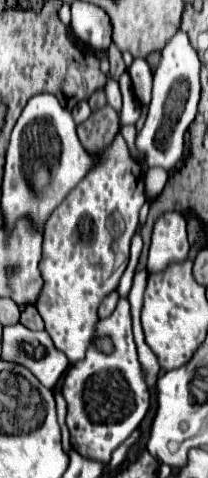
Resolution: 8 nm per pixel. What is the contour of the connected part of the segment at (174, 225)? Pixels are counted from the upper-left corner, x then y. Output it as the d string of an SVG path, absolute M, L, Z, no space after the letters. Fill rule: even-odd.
M166 213L154 223L148 273L164 271L170 263L182 263L188 257L190 243L186 237L186 219L182 213Z

